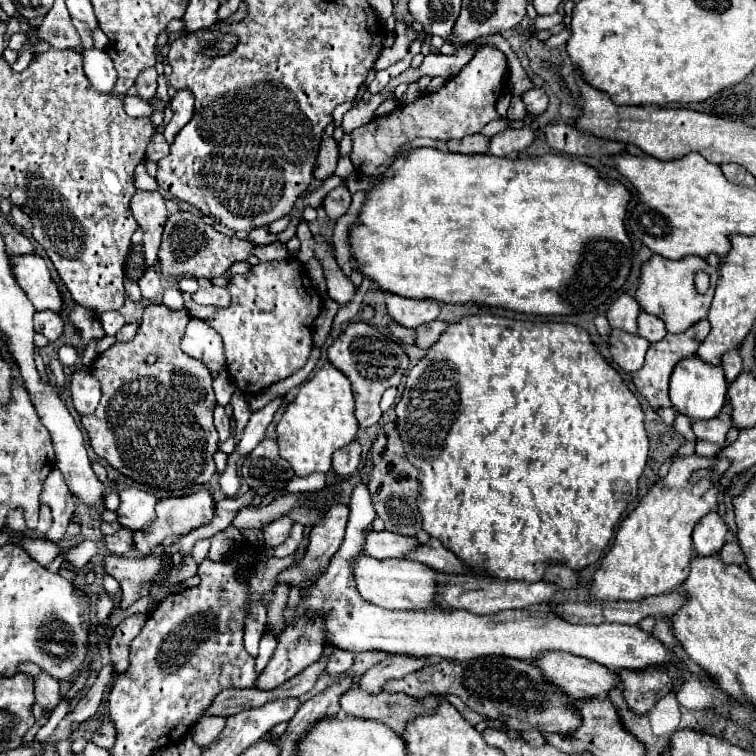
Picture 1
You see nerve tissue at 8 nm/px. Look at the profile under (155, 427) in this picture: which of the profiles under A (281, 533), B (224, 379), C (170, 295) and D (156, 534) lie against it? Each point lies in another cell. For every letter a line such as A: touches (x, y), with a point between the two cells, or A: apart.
A: apart
B: touches (213, 392)
C: touches (169, 307)
D: touches (197, 487)

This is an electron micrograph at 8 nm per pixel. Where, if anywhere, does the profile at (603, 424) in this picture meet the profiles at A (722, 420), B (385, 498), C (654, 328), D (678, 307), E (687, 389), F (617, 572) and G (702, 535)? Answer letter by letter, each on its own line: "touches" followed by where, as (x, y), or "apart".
A: apart
B: touches (414, 467)
C: apart
D: apart
E: apart
F: touches (610, 543)
G: apart

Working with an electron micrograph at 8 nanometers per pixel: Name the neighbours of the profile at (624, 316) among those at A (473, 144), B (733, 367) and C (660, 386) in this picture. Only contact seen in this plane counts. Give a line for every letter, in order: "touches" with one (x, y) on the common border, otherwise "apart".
A: apart
B: apart
C: apart

